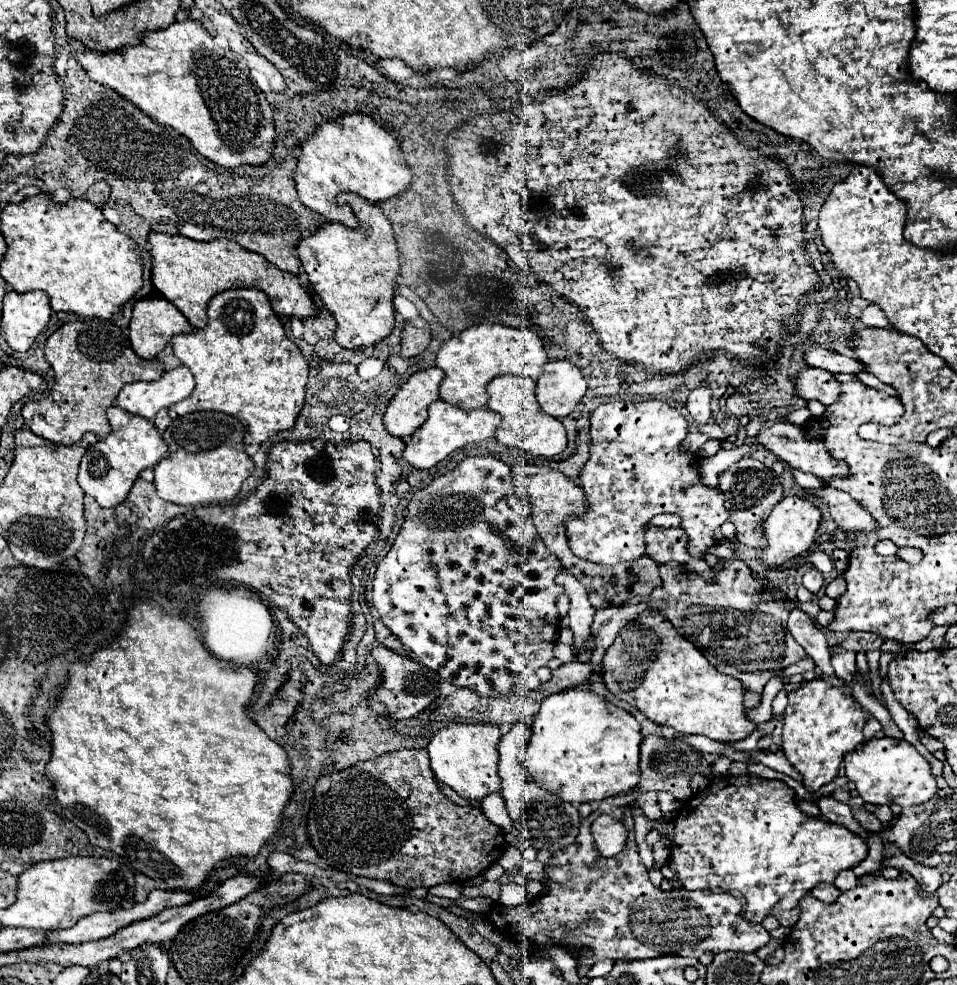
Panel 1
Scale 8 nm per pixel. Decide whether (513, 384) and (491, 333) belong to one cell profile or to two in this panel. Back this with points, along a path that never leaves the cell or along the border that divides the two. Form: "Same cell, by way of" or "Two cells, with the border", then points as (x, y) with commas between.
Two cells, with the border (486, 407), (489, 401), (486, 387), (493, 378), (502, 375), (520, 374), (536, 381)

